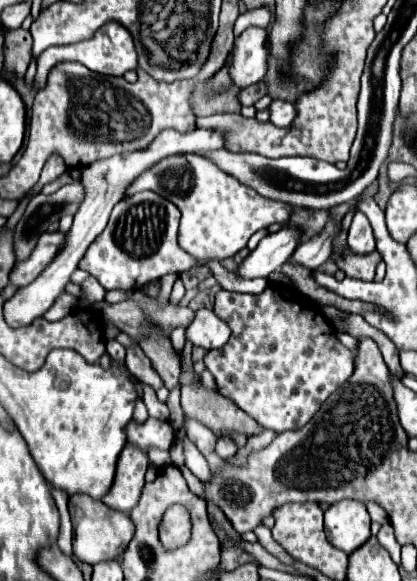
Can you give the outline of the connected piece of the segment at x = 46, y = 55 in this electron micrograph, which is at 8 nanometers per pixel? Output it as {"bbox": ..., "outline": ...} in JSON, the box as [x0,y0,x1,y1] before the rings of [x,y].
{"bbox":[34,22,138,88],"outline":[[[108,22],[108,24],[104,24],[104,26],[98,28],[96,34],[94,34],[92,38],[88,38],[88,40],[82,40],[82,42],[76,42],[76,44],[68,44],[68,46],[52,46],[52,48],[44,50],[44,52],[38,56],[38,72],[36,72],[36,80],[34,80],[36,88],[44,88],[47,83],[50,68],[56,66],[58,62],[64,62],[64,60],[80,62],[80,64],[84,64],[88,70],[98,72],[98,74],[104,74],[104,76],[122,76],[124,72],[136,70],[136,66],[138,66],[132,36],[130,36],[130,32],[128,32],[122,24],[118,24],[118,22]]]}

